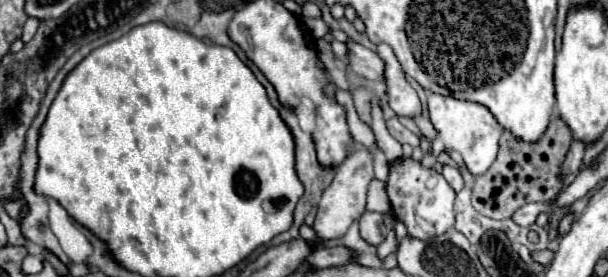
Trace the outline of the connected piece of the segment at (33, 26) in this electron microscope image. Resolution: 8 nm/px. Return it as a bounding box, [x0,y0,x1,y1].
[21,17,39,43]

